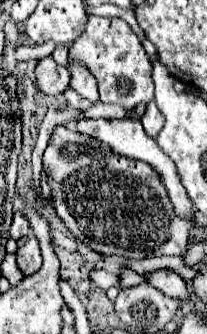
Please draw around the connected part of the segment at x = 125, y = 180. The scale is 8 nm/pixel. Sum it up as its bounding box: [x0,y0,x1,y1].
[43,125,191,259]

